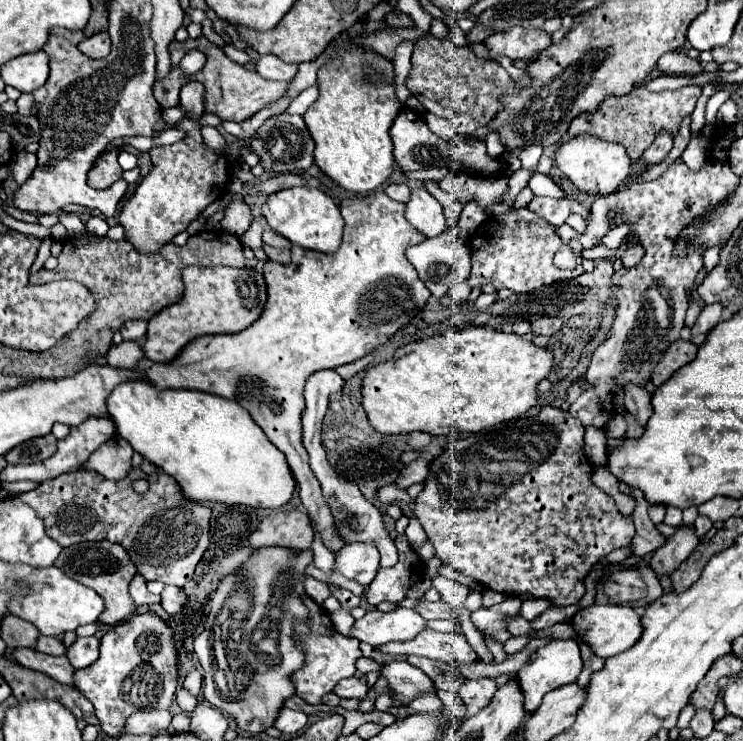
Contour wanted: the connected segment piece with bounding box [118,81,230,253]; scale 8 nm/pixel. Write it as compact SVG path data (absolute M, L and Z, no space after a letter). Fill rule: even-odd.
M188 81L180 91L180 105L186 109L186 119L182 119L176 127L188 133L186 139L168 145L154 147L152 155L152 171L142 179L136 193L124 203L118 221L126 231L126 241L130 241L140 253L158 253L158 249L174 239L174 235L186 231L186 227L218 197L224 195L230 165L222 151L210 151L204 145L200 135L198 119L204 113L202 109L204 85L198 81Z

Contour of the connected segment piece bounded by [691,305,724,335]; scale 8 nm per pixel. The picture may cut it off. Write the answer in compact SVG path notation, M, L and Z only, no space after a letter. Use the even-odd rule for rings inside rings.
M706 305L702 309L700 317L696 319L696 323L694 323L691 332L694 335L698 335L698 333L702 333L702 329L712 329L722 319L722 311L724 311L722 305Z

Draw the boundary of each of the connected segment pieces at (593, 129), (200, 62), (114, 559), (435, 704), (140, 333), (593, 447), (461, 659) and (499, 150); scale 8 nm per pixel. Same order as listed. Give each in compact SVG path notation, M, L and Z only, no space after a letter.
M696 85L680 87L676 91L660 91L660 93L648 91L644 87L636 87L630 95L604 99L598 105L598 111L592 113L592 115L590 113L578 115L570 123L568 137L590 133L590 135L596 135L600 139L620 143L620 145L624 145L628 157L632 161L638 161L642 157L642 153L646 151L646 147L650 147L650 143L654 141L654 137L662 129L668 129L672 135L678 133L680 121L694 111L698 97L700 97L700 87L696 87Z
M192 49L192 51L188 51L182 58L180 69L182 69L184 73L194 75L194 73L198 73L198 69L202 69L202 67L204 67L204 63L206 63L206 57L204 57L200 51Z
M90 541L90 543L78 543L72 547L62 549L58 559L54 561L58 569L62 569L68 577L80 581L82 585L94 589L104 599L104 613L100 615L100 621L106 625L118 625L132 617L136 613L136 607L128 595L128 585L132 577L136 575L136 567L130 563L130 557L126 549L118 543L110 541Z
M424 693L424 695L416 697L416 699L410 703L410 707L412 707L414 711L418 711L418 713L428 713L428 711L440 713L442 701L440 701L440 697L438 697L436 693Z
M126 321L120 333L126 341L140 341L146 335L146 321Z
M584 427L586 435L584 435L584 449L588 459L600 467L602 463L606 463L606 457L602 457L602 453L606 453L606 437L604 431L598 427Z
M426 629L410 641L386 643L378 647L378 651L398 655L398 657L408 657L408 655L428 657L432 661L442 661L450 665L454 671L456 671L454 663L472 663L478 659L474 649L468 645L464 633L458 629L452 633L438 633L438 631Z
M496 133L488 135L488 139L486 139L486 151L490 153L490 157L500 157L504 153L504 147L500 147L500 141L498 141Z

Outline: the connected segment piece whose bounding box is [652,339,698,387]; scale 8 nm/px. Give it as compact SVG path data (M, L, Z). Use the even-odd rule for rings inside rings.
M674 341L674 345L670 345L670 349L666 349L666 353L662 355L662 361L656 365L654 373L652 373L652 381L654 385L662 385L662 381L666 381L668 377L672 377L680 367L684 367L686 363L690 363L696 357L698 347L690 341Z

